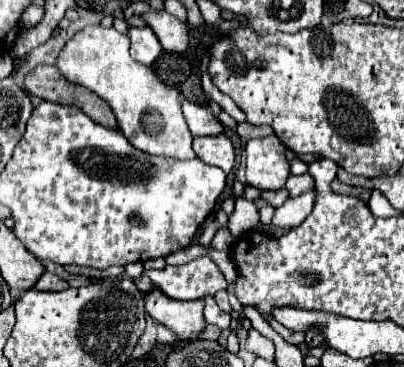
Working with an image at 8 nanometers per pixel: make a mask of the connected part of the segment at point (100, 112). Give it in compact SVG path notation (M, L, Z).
M35 66L25 76L25 90L49 102L77 106L97 124L117 130L117 118L113 116L109 104L105 104L105 100L101 100L89 88L65 80L55 66Z

